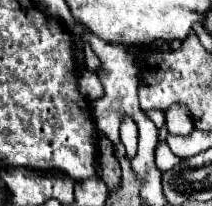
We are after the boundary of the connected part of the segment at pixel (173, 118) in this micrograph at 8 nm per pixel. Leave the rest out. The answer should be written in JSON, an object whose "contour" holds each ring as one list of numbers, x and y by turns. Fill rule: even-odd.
{"contour":[[173,104,165,110,167,130,171,134,189,134,193,130,193,118,185,104]]}

